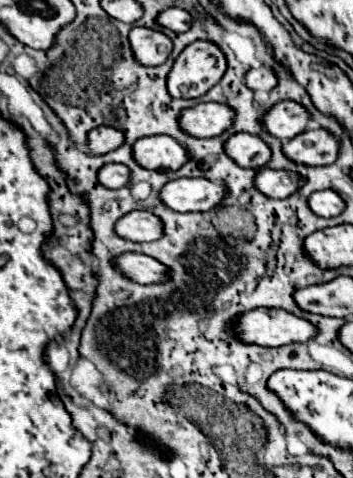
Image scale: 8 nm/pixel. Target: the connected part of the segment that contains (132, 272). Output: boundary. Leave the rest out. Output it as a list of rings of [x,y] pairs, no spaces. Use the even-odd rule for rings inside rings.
[[[123,253],[115,257],[115,267],[135,283],[159,283],[167,279],[167,267],[143,253]]]

